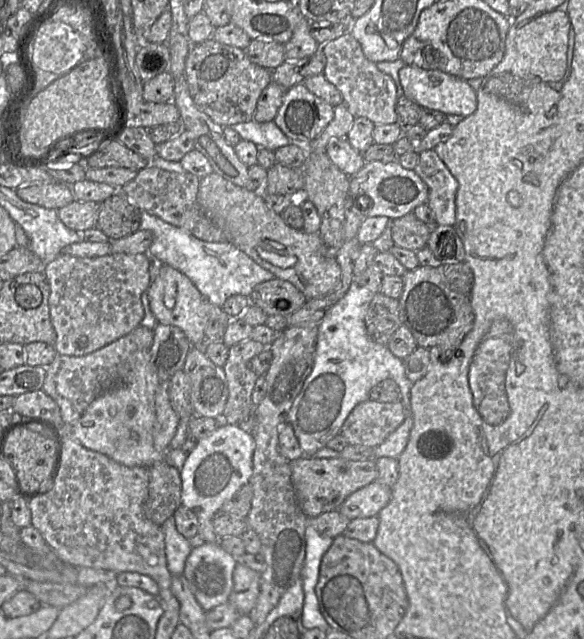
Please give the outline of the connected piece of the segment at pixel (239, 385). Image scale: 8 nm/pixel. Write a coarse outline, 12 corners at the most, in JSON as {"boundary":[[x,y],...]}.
{"boundary":[[251,339],[229,347],[223,422],[251,432],[251,394],[260,375],[248,362],[267,347]]}

